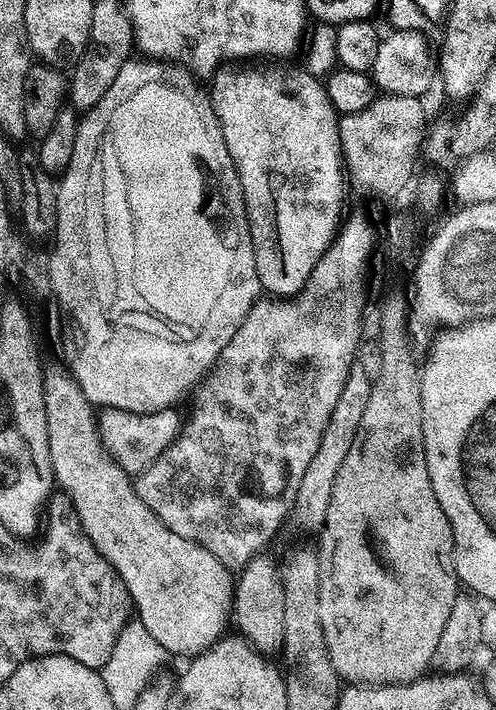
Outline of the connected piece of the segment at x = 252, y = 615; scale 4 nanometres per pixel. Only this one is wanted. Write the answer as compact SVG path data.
M268 554L256 556L245 568L239 569L234 580L232 614L239 635L243 636L257 652L279 653L284 646L286 594L280 581L279 567Z

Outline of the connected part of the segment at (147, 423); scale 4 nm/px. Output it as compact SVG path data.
M105 407L98 416L100 441L104 443L104 449L108 451L110 458L118 466L122 466L122 470L126 470L129 476L135 478L146 471L176 441L176 436L180 433L180 425L182 423L181 413L179 416L176 411L175 407L163 408L160 412L133 412L131 408Z

